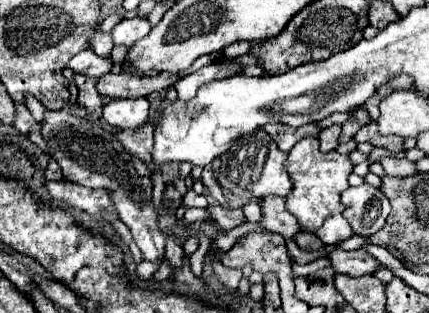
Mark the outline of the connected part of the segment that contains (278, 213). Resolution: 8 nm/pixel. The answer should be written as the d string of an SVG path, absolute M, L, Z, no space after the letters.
M275 196L263 198L261 208L263 208L263 220L259 222L259 226L267 228L269 232L281 234L283 238L293 238L297 232L301 232L301 226L297 224L297 220L293 220L293 214L287 212L283 198Z

